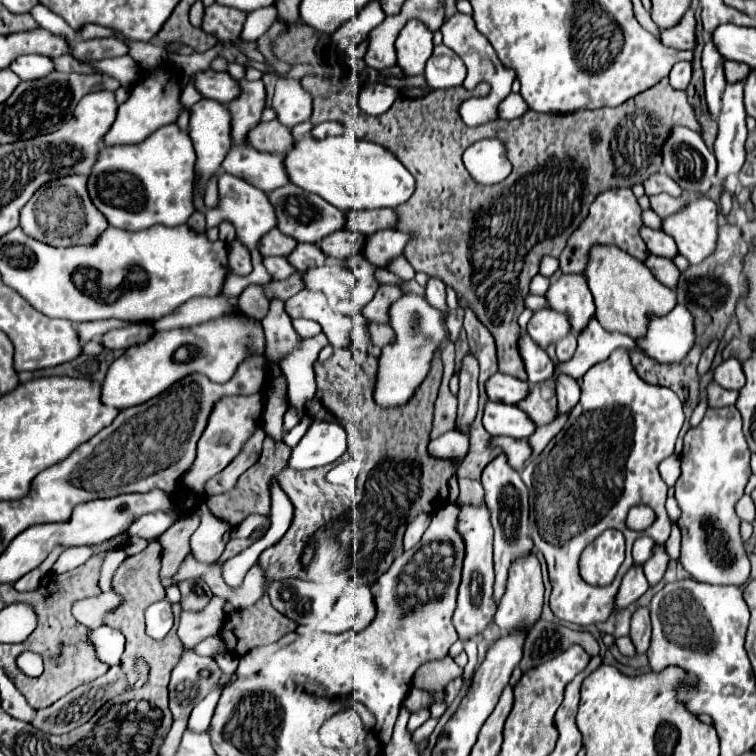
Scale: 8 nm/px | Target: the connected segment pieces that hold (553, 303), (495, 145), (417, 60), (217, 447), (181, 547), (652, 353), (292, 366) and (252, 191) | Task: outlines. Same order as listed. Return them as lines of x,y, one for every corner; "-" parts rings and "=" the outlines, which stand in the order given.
562,274
548,286
544,298
552,310
558,310
568,316
576,334
580,334
594,316
594,298
590,296
590,290
586,288
586,280
582,274
=
498,138
480,140
468,147
464,152
464,166
478,184
498,184
512,170
=
408,20
396,38
398,64
408,76
424,74
424,64
432,54
432,32
420,20
=
250,394
250,396
224,396
218,402
214,402
212,414
208,418
208,426
198,440
198,456
192,464
192,468
184,474
182,482
188,484
192,490
204,492
204,484
208,478
222,472
230,460
242,450
242,444
252,436
254,428
260,424
262,414
262,394
=
190,514
190,516
184,516
180,522
176,522
176,526
168,528
160,536
160,544
164,548
164,552
162,552
162,570
160,570
162,578
172,578
174,576
180,562
190,552
188,542
190,542
190,536
194,534
194,530
198,526
200,526
200,516
=
682,304
674,306
664,316
650,314
646,334
642,338
636,338
634,342
646,356
650,356
650,358
654,358
658,362
678,362
694,346
694,318
690,316
690,312
686,312
686,308
=
322,332
316,338
300,340
300,344
282,358
282,372
288,382
288,394
296,394
296,396
290,396
290,402
296,410
302,410
304,402
310,400
316,392
312,364
318,358
318,352
326,344
328,344
328,338
=
222,174
218,178
218,204
214,208
206,210
206,224
208,224
208,228
214,228
214,226
220,226
222,222
230,222
236,228
236,238
242,240
242,244
246,244
246,248
250,248
250,252
252,252
254,270
252,270
250,276
242,278
242,282
246,286
248,284
266,284
266,282
270,282
272,276
262,266
260,252
256,252
256,244
258,244
260,236
264,236
270,228
276,226
274,208
270,208
270,202
266,200
266,194
262,194
262,190
246,184
244,180
238,180
236,176

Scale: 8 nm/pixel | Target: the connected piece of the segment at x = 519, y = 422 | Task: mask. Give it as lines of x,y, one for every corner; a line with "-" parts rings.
488,402
484,406
482,424
490,436
528,438
536,430
532,420
526,414
522,414
520,408
498,402

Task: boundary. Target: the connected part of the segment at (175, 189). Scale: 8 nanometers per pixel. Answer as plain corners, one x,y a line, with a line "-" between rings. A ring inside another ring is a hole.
166,124
140,144
102,146
88,178
88,194
114,228
136,232
156,224
180,226
194,214
194,164
196,154
188,132

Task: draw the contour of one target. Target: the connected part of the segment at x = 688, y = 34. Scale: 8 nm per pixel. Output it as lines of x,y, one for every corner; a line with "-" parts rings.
688,10
676,26
660,30
660,42
664,46
670,46
670,48
692,50
696,44
694,42
694,30
696,30
696,18
694,18
694,12

